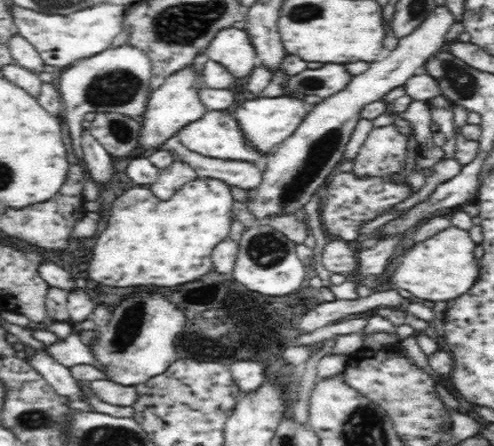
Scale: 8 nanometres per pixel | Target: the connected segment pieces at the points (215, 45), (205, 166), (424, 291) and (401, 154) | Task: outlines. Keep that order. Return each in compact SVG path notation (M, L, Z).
M225 28L217 32L207 46L205 54L228 71L235 82L229 86L234 92L245 88L244 83L258 64L256 51L245 28Z
M174 136L164 150L171 151L176 160L189 164L202 179L216 179L229 187L252 189L260 184L262 170L252 162L205 157L192 152Z
M450 226L434 236L408 248L399 258L390 278L391 286L410 290L416 298L442 302L468 292L476 280L478 266L474 256L474 242L466 230Z
M392 124L373 128L353 162L353 172L360 176L380 176L381 173L400 173L405 167L408 141L397 134Z

